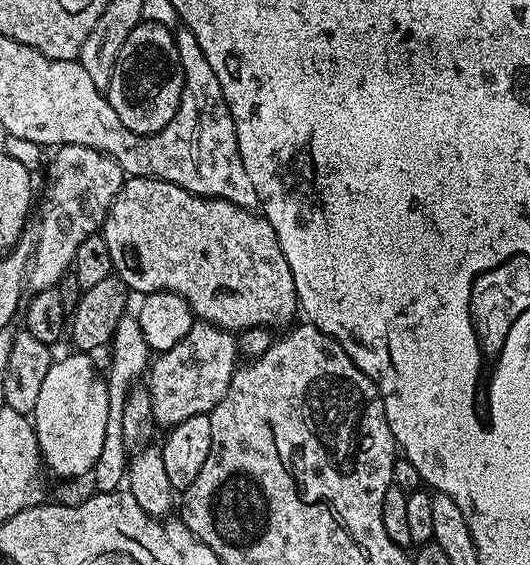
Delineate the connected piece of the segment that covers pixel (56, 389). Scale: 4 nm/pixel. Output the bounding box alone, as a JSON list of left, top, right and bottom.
[34,351,108,477]

